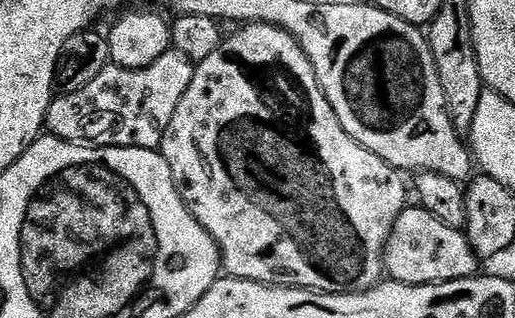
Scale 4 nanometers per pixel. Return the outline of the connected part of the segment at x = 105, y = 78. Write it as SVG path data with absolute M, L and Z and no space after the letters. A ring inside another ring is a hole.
M172 47L163 55L159 55L155 63L142 69L128 69L110 63L103 71L99 71L99 75L95 75L95 79L91 79L91 83L87 83L87 87L79 87L79 91L54 96L45 116L45 129L52 136L64 141L160 150L163 135L171 124L171 118L175 116L175 107L179 107L179 99L183 99L187 87L191 87L194 68L195 62L192 59L183 55L183 51Z

